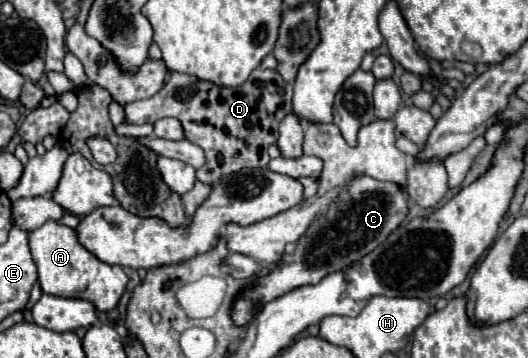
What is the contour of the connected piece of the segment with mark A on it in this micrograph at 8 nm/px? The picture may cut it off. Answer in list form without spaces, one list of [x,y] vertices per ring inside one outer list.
[[[46,221],[42,227],[34,229],[28,235],[28,239],[30,239],[32,259],[38,267],[38,281],[44,293],[56,297],[86,299],[102,313],[108,313],[118,305],[128,285],[126,273],[122,271],[120,265],[102,263],[88,249],[84,249],[76,239],[74,229],[66,225],[58,225],[56,221]]]

